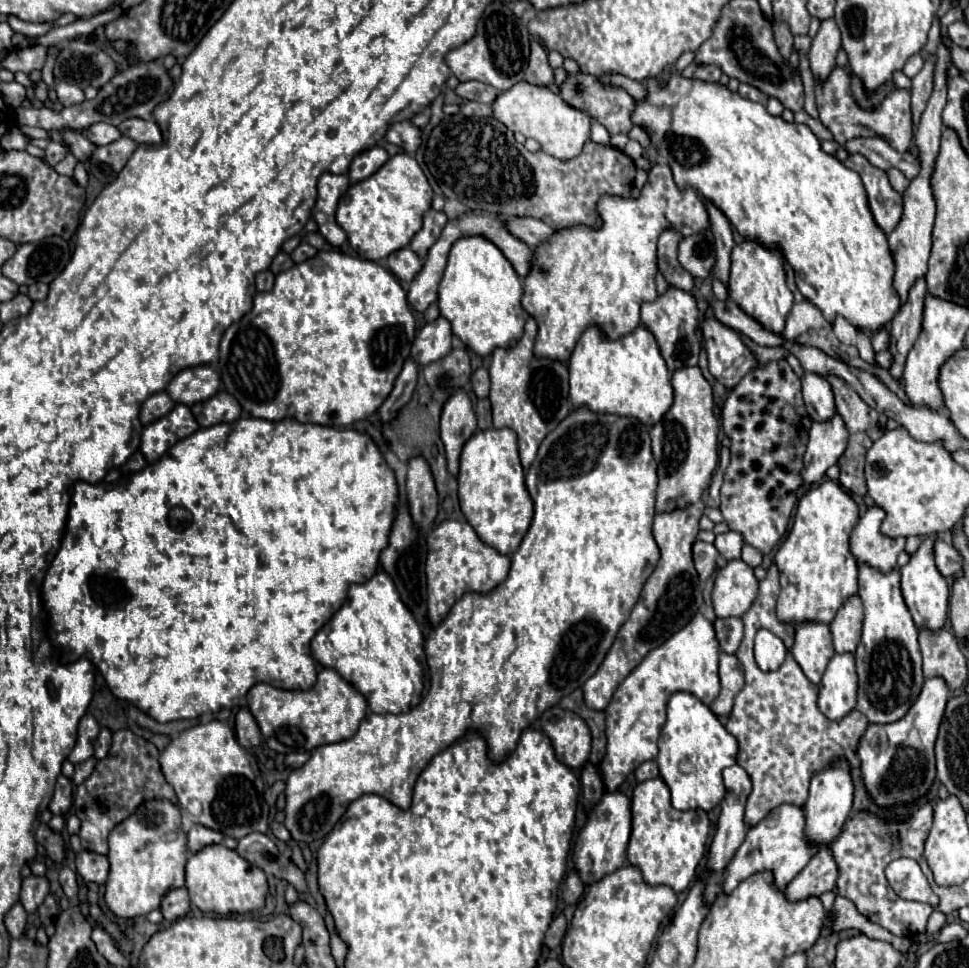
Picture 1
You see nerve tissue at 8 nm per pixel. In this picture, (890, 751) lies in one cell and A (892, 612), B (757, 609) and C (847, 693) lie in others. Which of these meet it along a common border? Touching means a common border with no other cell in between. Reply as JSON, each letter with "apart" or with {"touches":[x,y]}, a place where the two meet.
{"A":{"touches":[906,711]},"B":{"touches":[858,743]},"C":"apart"}

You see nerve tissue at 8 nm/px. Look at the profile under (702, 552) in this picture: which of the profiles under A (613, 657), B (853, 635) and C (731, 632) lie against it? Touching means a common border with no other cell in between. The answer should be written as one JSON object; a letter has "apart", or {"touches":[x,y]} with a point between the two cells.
{"A":{"touches":[694,563]},"B":"apart","C":"apart"}

